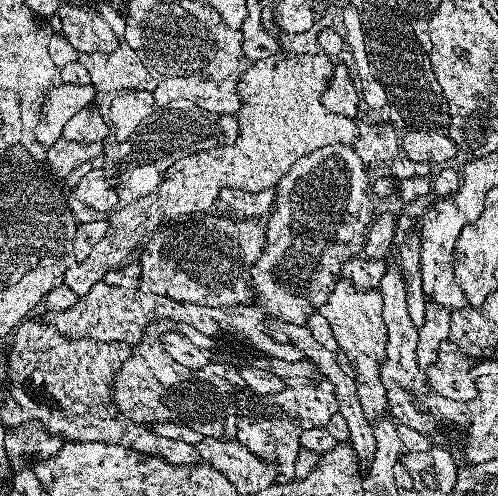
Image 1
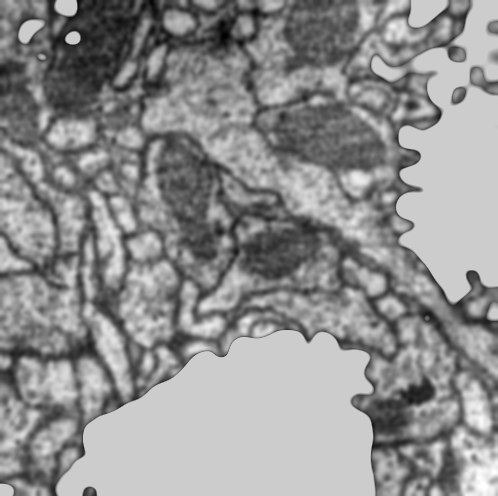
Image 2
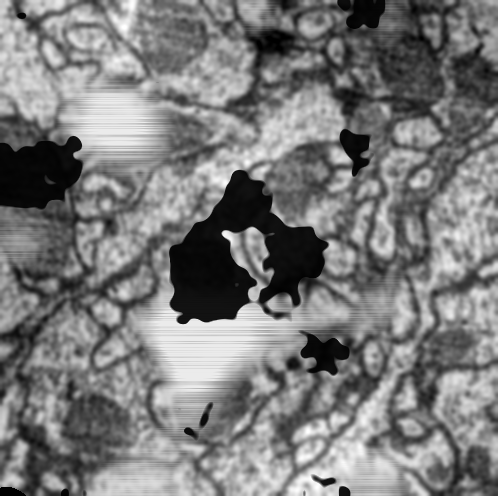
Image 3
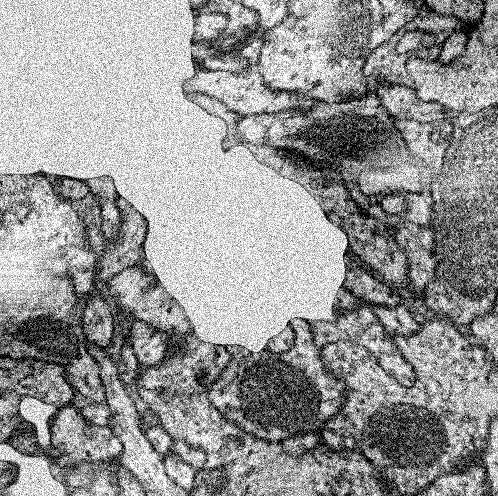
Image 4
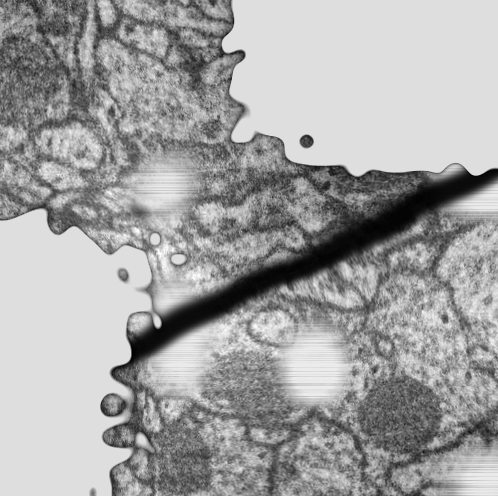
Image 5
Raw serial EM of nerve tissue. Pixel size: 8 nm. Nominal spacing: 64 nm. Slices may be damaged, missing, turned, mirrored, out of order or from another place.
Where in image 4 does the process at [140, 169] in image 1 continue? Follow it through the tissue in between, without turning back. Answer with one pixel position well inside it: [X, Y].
[351, 134]

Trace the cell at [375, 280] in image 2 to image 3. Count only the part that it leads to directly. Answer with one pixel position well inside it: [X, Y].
[140, 284]

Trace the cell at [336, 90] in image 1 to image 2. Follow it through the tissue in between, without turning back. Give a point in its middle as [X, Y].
[155, 61]

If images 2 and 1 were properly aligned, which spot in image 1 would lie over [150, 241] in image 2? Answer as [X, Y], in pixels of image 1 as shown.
[353, 273]

